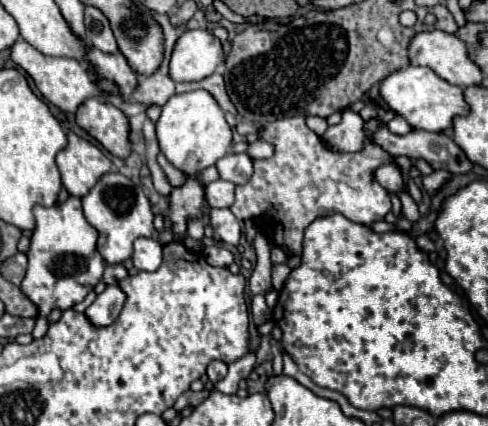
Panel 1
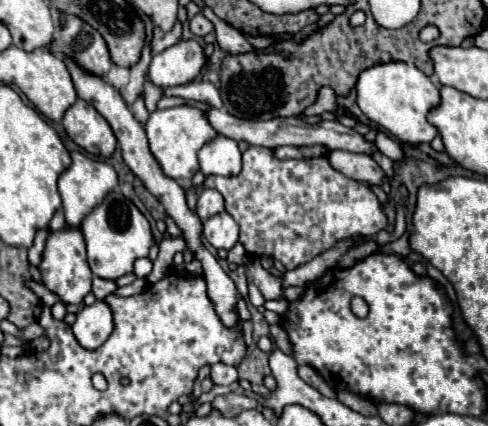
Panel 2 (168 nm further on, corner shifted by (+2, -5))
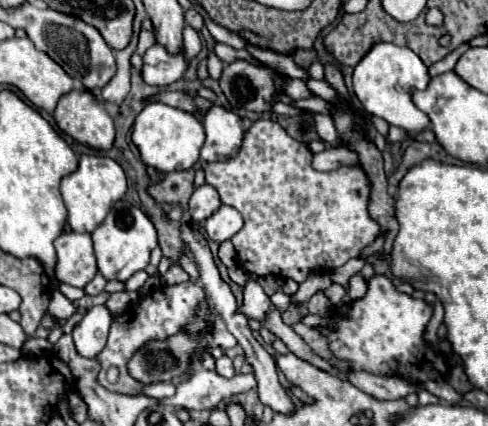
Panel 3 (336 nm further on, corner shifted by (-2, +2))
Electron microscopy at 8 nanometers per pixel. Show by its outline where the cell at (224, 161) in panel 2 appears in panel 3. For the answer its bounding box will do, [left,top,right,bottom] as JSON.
[202,105,242,163]

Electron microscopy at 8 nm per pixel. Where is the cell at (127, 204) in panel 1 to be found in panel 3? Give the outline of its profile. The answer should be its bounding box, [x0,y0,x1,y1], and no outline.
[92,199,158,281]

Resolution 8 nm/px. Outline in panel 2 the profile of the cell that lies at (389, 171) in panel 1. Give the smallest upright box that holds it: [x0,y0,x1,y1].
[326,150,384,184]

